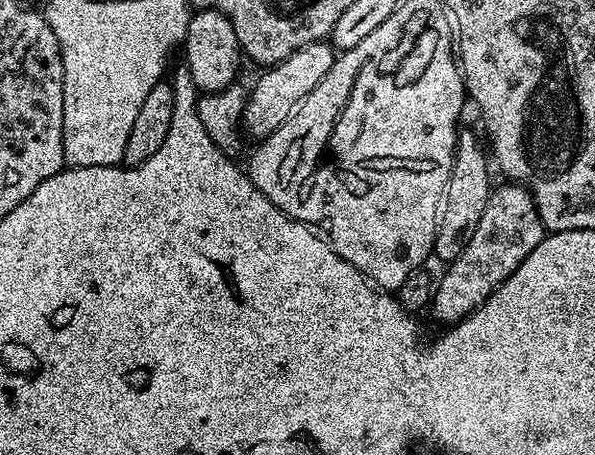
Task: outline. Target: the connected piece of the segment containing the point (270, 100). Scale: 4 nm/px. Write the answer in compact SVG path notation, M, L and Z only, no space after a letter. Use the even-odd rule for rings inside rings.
M330 41L310 42L305 44L305 48L293 52L293 56L281 60L266 72L260 73L263 75L256 80L255 87L250 87L247 95L247 107L243 109L241 119L242 133L246 137L248 134L255 140L262 140L269 137L271 133L277 132L301 102L321 84L325 72L333 67L336 57L337 51Z

